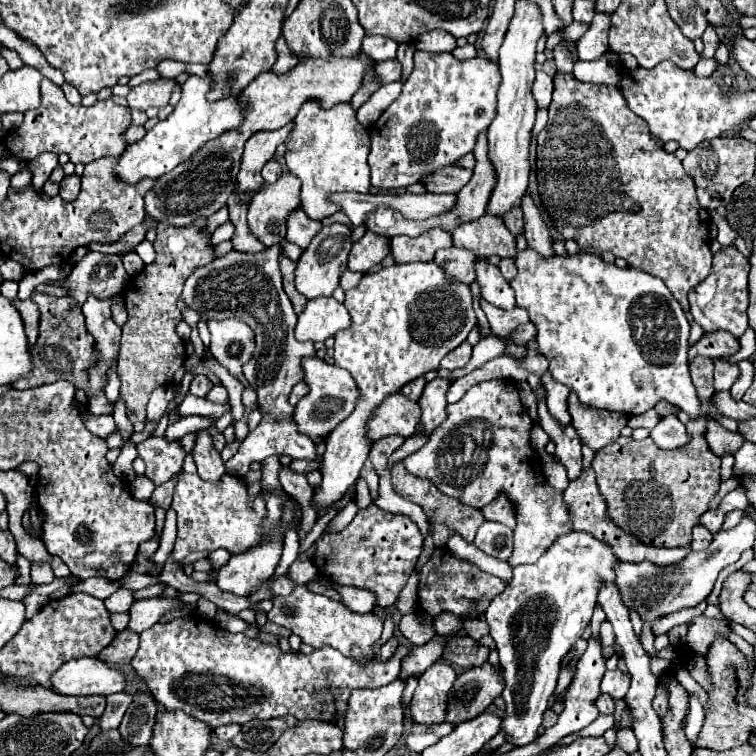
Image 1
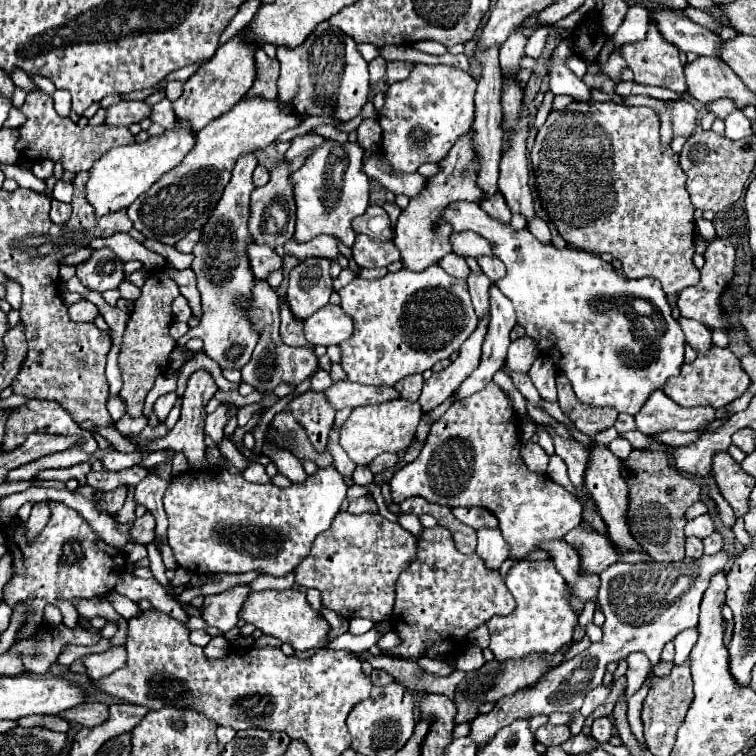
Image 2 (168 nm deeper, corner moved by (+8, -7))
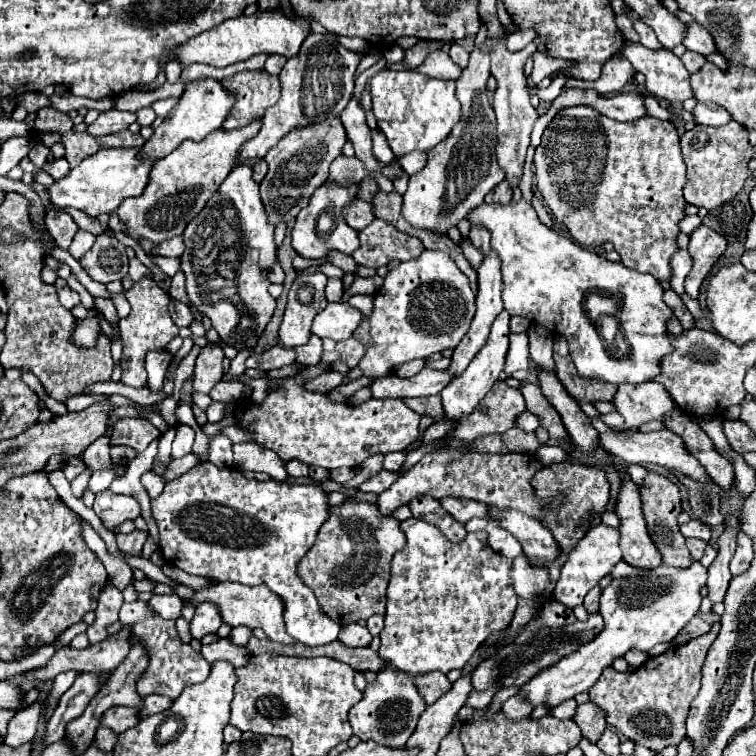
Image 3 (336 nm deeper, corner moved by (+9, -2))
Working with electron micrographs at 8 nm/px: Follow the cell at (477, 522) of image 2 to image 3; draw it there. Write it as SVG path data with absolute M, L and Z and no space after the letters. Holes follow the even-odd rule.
M447 497L439 501L451 515L453 519L457 519L459 523L467 523L473 517L487 517L487 507L479 501L473 499L455 499L455 497Z

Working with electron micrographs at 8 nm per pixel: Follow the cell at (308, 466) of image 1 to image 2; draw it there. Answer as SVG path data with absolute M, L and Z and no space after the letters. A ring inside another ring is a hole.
M304 392L288 402L288 412L304 426L312 446L324 452L328 442L328 430L334 424L334 410L320 392Z

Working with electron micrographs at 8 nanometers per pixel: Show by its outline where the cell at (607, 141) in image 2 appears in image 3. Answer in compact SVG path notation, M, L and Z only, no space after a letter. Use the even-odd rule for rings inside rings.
M591 107L561 109L535 149L535 177L555 219L569 229L581 247L599 247L611 241L625 267L651 273L659 281L671 279L669 259L679 249L675 239L687 203L683 199L685 163L681 159L679 135L669 121L643 117L635 123L619 123Z

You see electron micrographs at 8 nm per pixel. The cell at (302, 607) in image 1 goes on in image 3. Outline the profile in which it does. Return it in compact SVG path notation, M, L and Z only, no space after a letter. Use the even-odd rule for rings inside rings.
M209 583L207 587L195 589L193 597L183 599L183 605L199 605L203 601L217 605L223 623L229 627L245 625L249 629L263 629L271 641L293 643L293 639L287 635L285 623L283 623L283 601L279 599L279 595L273 595L273 591L269 587L263 587L263 585L247 587L241 583Z

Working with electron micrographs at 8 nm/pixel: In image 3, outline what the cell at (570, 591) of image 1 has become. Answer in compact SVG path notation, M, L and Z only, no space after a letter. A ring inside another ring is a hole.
M519 555L515 561L513 561L513 569L511 569L511 577L513 577L513 587L515 587L515 593L519 597L525 597L525 599L535 599L541 595L541 591L545 589L549 577L547 577L547 571L541 569L541 567L535 567L529 563L529 559L525 555Z

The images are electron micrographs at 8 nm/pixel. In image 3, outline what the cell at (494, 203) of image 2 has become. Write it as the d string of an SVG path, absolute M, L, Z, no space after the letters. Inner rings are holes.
M507 181L499 183L499 187L495 187L495 189L487 195L485 201L487 201L487 203L509 203L509 201L511 201L511 185L509 185Z

